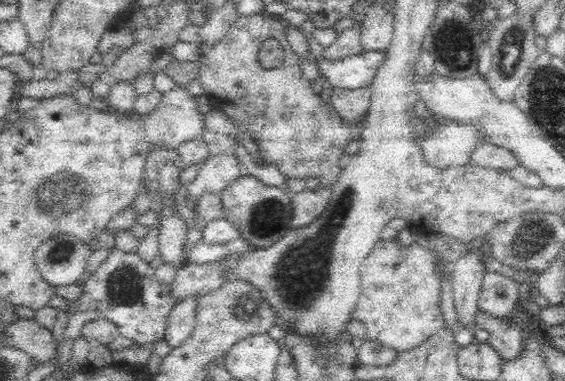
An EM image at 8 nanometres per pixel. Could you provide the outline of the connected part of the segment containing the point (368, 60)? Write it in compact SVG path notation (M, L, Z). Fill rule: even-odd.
M365 51L334 61L322 57L317 64L332 87L356 90L371 85L384 57L383 51Z

